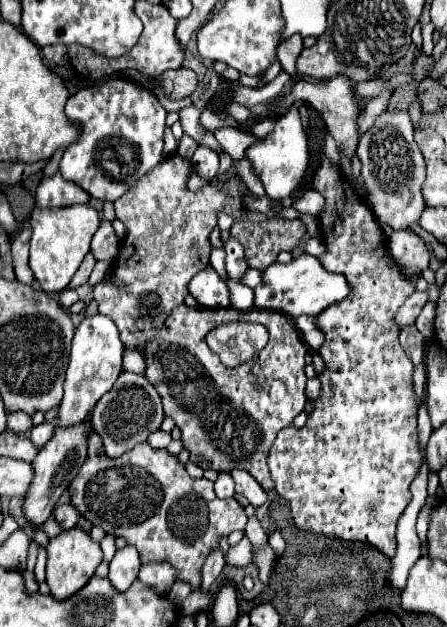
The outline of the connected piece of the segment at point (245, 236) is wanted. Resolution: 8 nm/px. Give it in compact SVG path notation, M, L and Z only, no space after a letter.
M247 212L241 220L237 220L231 228L231 234L243 244L245 248L245 260L249 264L249 268L255 270L263 270L267 268L271 262L277 260L277 254L283 250L293 250L301 238L307 234L305 226L301 220L285 220L285 218L269 218L261 212Z

